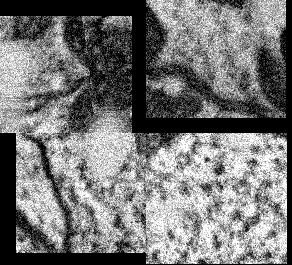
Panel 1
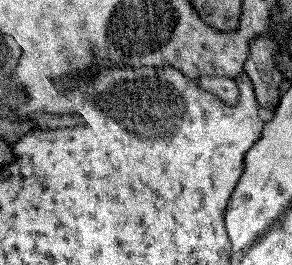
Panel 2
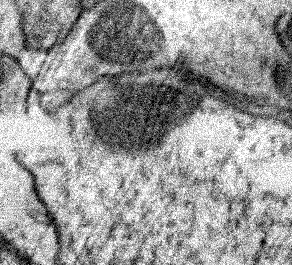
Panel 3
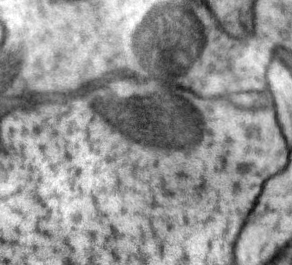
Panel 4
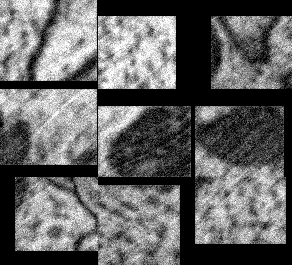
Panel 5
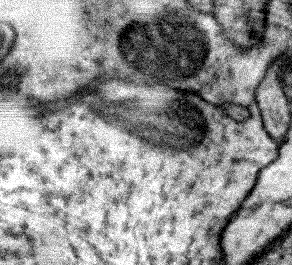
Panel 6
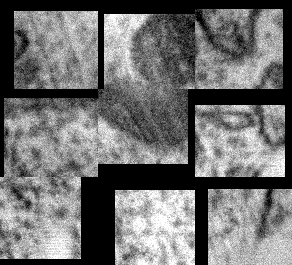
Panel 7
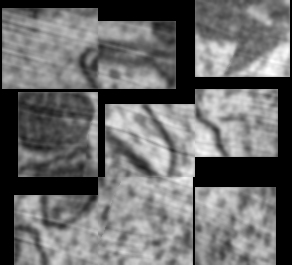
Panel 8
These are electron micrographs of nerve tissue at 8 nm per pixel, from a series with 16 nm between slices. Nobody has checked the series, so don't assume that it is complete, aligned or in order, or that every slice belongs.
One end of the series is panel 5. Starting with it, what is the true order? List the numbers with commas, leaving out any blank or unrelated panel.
5, 1, 4, 7, 6, 3, 8, 2

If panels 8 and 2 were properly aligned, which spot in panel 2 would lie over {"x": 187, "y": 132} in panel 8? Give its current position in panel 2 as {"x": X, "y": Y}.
{"x": 203, "y": 205}

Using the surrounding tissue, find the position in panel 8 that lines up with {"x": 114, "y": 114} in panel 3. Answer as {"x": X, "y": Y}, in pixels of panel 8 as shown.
{"x": 211, "y": 6}

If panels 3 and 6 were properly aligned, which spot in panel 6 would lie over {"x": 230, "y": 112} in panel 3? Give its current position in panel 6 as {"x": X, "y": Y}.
{"x": 64, "y": 117}

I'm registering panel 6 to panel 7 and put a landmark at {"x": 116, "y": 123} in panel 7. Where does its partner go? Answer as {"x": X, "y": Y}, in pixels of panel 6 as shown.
{"x": 123, "y": 129}

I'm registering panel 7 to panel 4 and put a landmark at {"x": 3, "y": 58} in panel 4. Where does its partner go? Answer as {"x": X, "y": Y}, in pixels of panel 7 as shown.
{"x": 21, "y": 64}

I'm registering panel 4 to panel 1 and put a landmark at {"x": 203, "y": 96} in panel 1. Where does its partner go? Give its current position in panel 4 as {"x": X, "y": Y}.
{"x": 88, "y": 92}

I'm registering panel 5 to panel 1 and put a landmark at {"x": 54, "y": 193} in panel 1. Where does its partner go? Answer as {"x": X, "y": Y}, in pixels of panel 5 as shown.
{"x": 44, "y": 40}

